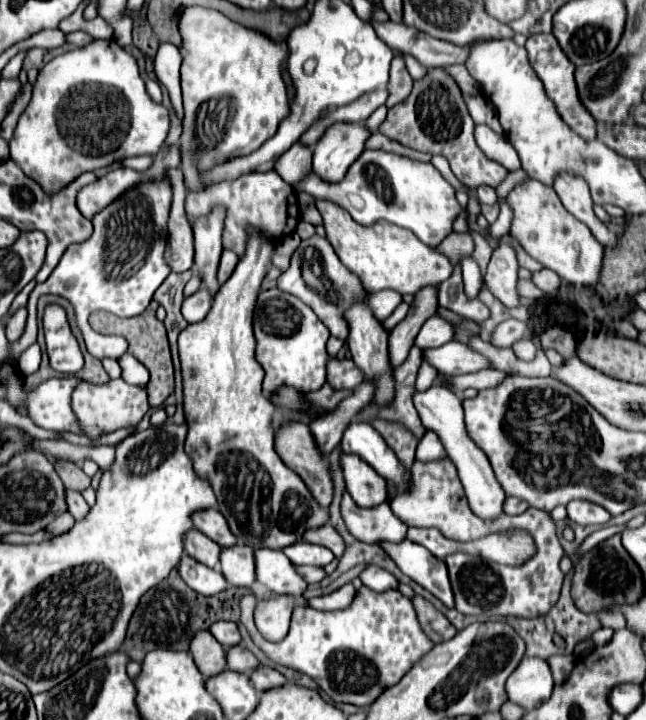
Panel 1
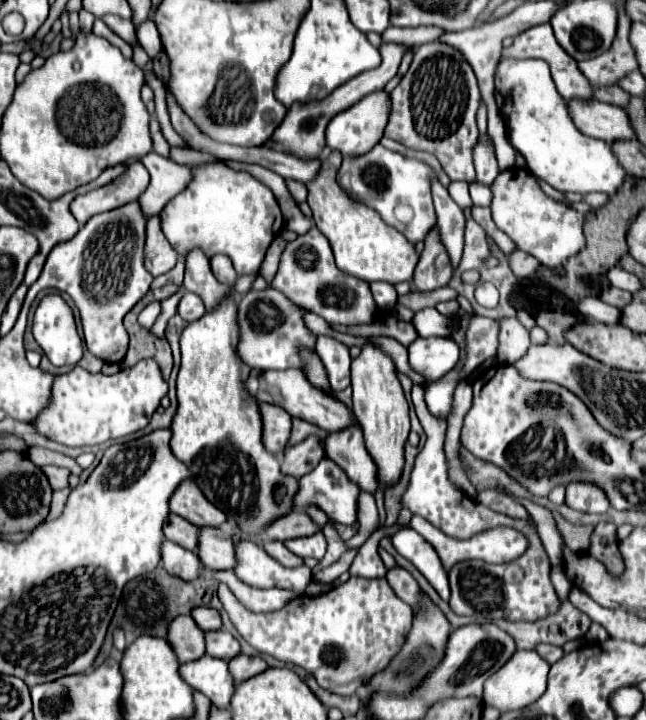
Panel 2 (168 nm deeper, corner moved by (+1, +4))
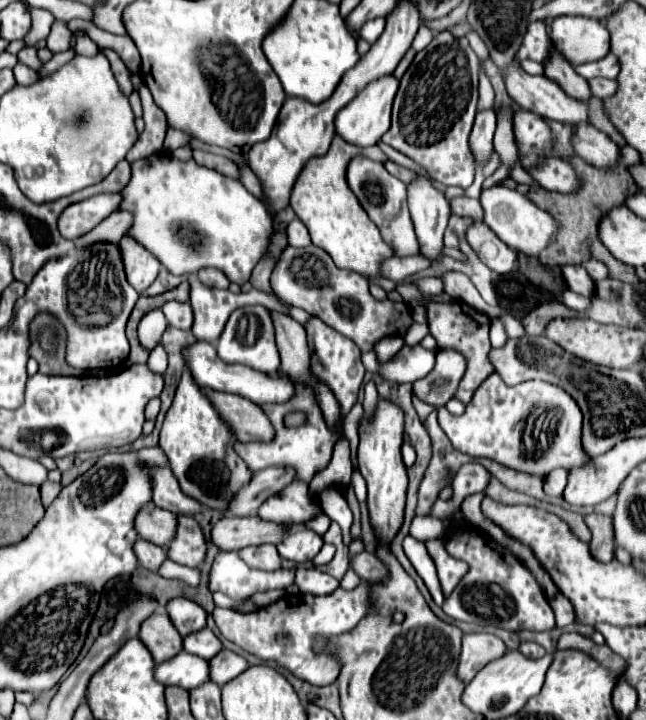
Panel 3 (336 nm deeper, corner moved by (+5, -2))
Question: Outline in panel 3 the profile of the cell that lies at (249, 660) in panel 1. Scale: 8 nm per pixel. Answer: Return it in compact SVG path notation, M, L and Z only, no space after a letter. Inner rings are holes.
M205 627L197 633L191 633L183 639L183 651L199 655L207 661L211 661L221 649L223 649L223 643L217 639L217 635L209 627Z

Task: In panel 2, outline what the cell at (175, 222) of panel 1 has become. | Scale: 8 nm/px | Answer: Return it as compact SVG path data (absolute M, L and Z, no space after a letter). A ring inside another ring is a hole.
M157 215L147 219L147 227L145 227L145 269L157 277L163 275L167 271L171 271L177 263L177 253L173 251L171 243L165 239L161 227L159 227L159 219Z

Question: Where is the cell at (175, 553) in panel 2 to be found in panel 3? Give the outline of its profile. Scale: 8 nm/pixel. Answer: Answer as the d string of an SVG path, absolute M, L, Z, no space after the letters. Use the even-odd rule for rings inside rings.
M137 541L135 543L135 555L137 555L137 559L139 559L139 563L145 567L145 569L149 569L149 571L159 571L159 567L169 559L167 557L167 549L163 549L163 547L159 547L159 545L153 545L153 543L149 543L149 541Z

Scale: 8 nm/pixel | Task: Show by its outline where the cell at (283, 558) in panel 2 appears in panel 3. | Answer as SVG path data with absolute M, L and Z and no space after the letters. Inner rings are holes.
M257 545L257 547L245 547L239 551L241 559L255 567L255 569L265 569L265 571L275 571L281 569L281 555L277 553L275 545Z

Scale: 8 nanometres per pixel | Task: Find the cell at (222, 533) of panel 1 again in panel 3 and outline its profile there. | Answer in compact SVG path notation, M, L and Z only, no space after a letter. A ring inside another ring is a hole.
M169 467L153 469L153 503L175 515L193 517L201 513L201 503L195 499L189 499L181 491L179 481L173 477L173 471Z

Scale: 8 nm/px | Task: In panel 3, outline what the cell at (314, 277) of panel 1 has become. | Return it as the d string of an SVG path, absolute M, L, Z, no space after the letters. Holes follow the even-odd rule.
M309 245L303 249L285 247L271 275L273 293L291 307L301 307L319 317L325 325L349 337L363 353L387 335L405 335L411 319L411 307L405 303L391 303L389 299L377 301L369 293L369 281L357 273L337 269L333 259L319 247Z

